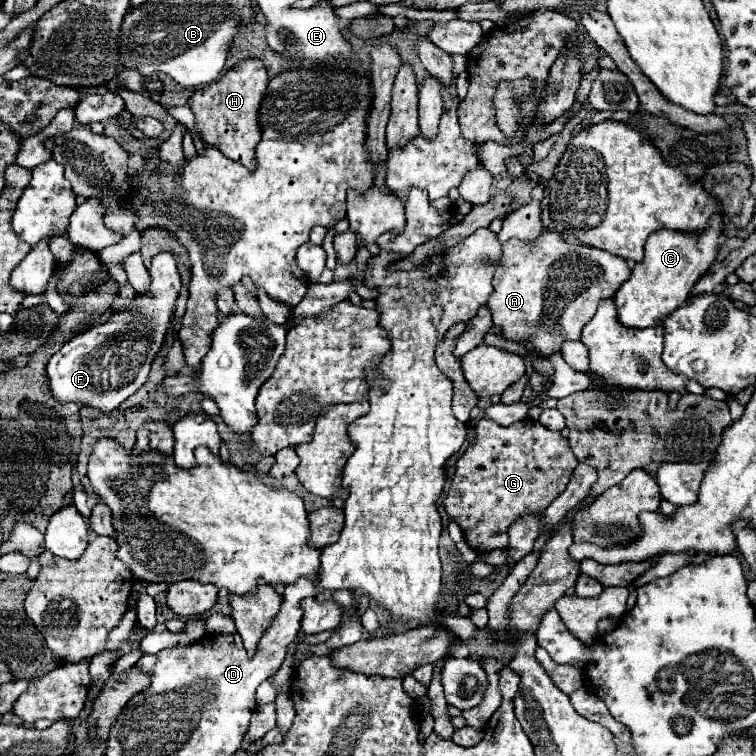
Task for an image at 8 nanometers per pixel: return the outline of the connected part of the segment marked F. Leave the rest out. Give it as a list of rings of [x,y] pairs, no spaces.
[[[159,253],[147,271],[151,285],[137,295],[137,299],[147,299],[145,303],[129,303],[105,323],[93,325],[85,333],[77,333],[49,359],[47,377],[51,393],[61,403],[75,401],[79,405],[91,405],[101,413],[111,413],[147,381],[151,363],[165,343],[165,333],[171,325],[175,301],[181,291],[181,277],[171,253]]]

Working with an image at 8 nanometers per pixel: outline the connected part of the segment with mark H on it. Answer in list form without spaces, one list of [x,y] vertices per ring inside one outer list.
[[[245,59],[237,67],[229,69],[217,81],[197,89],[189,97],[189,107],[195,113],[197,129],[203,141],[221,147],[221,151],[239,161],[245,167],[255,167],[255,143],[261,139],[261,129],[257,123],[257,111],[261,107],[261,99],[265,95],[265,87],[269,83],[267,69],[261,59]]]

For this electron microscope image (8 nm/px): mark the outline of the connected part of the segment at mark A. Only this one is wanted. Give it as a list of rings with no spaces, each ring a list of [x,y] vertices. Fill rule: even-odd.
[[[545,231],[537,243],[521,243],[517,239],[509,239],[503,243],[501,267],[497,267],[493,277],[493,293],[487,301],[495,325],[501,327],[505,339],[509,341],[529,341],[543,355],[551,355],[561,349],[563,341],[577,341],[581,337],[581,329],[595,315],[597,303],[601,299],[613,297],[615,291],[625,283],[631,275],[631,269],[625,259],[609,255],[601,249],[579,247],[565,243],[559,233]]]

